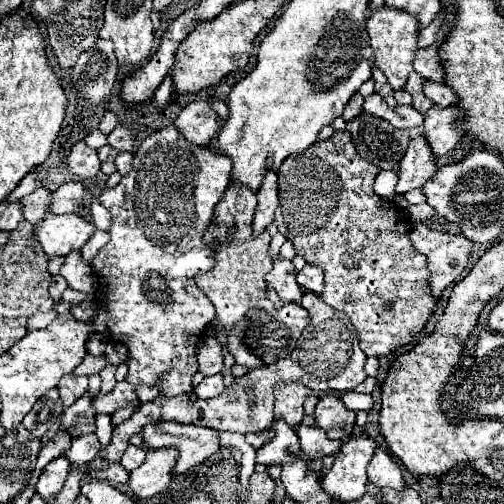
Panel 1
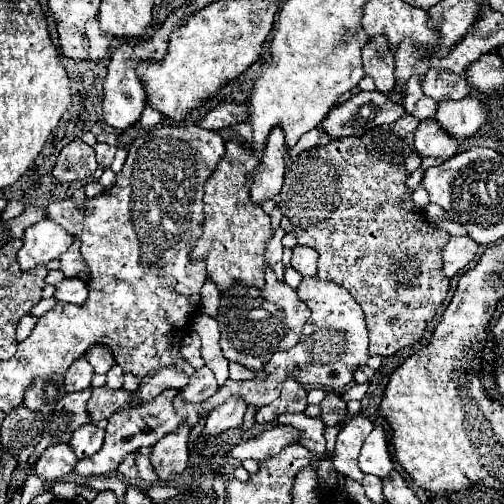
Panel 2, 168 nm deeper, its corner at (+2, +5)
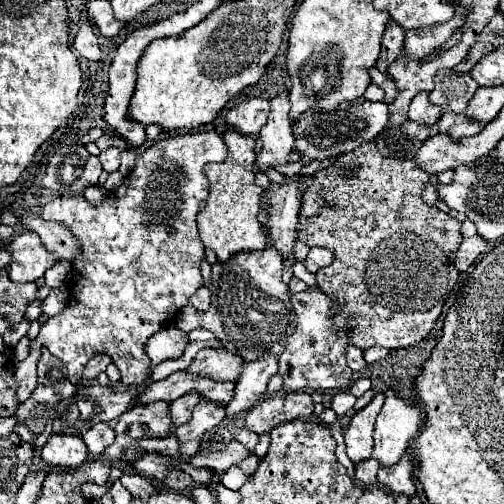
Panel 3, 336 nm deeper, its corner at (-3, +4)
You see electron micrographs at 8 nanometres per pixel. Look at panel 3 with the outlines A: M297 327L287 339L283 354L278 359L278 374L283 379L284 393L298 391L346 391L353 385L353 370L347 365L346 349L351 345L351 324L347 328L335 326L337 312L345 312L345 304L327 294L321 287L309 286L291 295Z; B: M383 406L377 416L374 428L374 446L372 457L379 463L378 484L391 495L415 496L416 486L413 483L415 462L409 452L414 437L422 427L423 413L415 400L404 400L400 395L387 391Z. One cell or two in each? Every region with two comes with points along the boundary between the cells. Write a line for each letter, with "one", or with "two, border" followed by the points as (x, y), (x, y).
A: one
B: two, border (408, 452), (390, 468), (380, 468)

